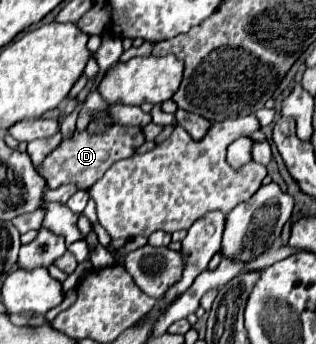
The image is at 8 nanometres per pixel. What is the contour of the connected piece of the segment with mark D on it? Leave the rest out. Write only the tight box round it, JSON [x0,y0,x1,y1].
[27,124,145,190]

